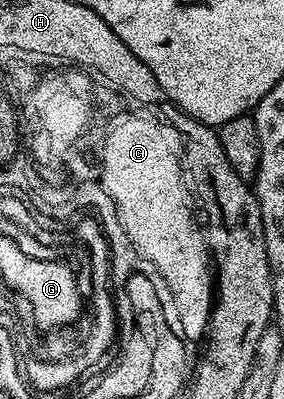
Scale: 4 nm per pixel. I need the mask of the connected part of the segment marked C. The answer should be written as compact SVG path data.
M116 120L115 126L111 127L113 137L108 137L107 141L107 167L105 169L105 179L108 188L111 189L112 195L116 196L117 203L120 205L120 220L124 220L124 228L128 228L128 232L132 232L132 240L136 240L136 244L140 244L140 248L144 248L144 252L148 252L148 256L152 256L152 260L156 260L156 265L160 267L160 272L164 272L164 276L168 276L168 287L174 294L174 302L177 303L177 318L179 320L178 328L182 333L185 341L205 339L208 331L208 322L212 318L212 306L214 303L214 272L210 267L210 253L205 237L196 229L196 220L192 217L193 201L190 199L189 193L186 191L186 177L182 171L182 145L180 143L180 135L178 130L174 130L171 124L169 128L161 128L157 124L150 124L146 120Z

